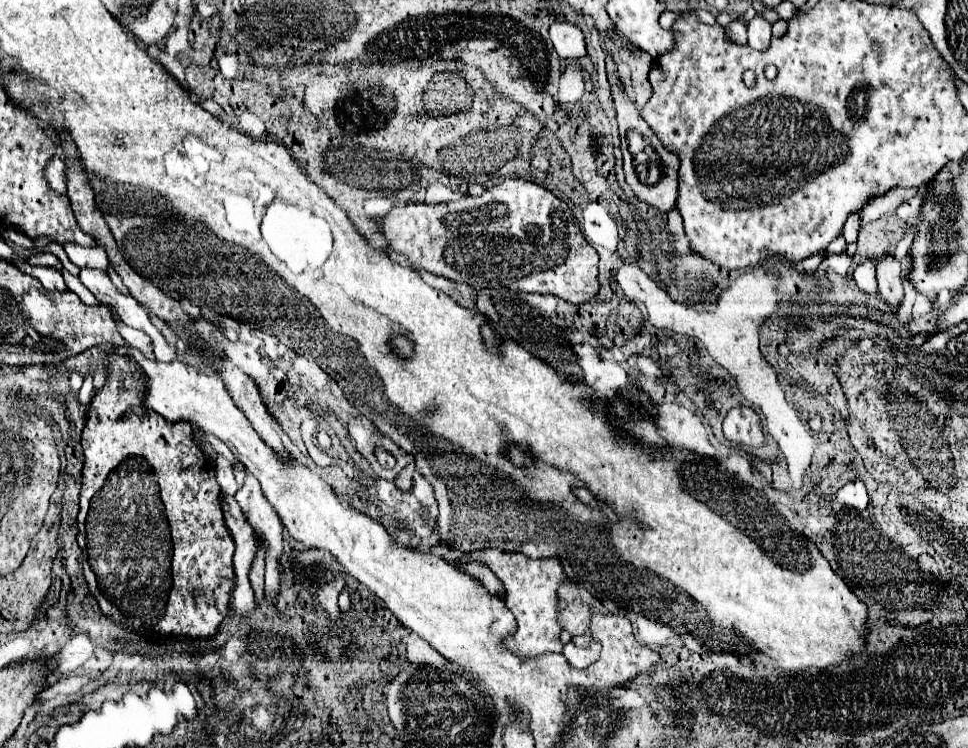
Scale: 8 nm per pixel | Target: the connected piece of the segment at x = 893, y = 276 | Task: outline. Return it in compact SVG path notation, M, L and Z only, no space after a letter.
M891 255L883 257L877 265L877 281L879 281L879 293L885 299L885 303L897 307L903 299L901 263L895 261Z

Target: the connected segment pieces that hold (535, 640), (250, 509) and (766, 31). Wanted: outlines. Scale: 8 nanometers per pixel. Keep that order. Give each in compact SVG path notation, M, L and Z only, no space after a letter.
M481 549L481 551L473 551L473 553L459 557L453 565L461 571L461 565L467 565L473 561L489 567L497 575L497 579L503 583L503 593L497 597L513 611L517 619L517 631L503 641L505 649L513 651L521 659L537 657L549 651L561 653L563 643L559 637L561 637L563 627L559 627L559 621L557 621L559 617L559 593L557 591L561 585L569 583L561 561L557 557L531 559L525 553L503 553L499 549Z
M247 473L245 483L237 489L235 501L239 503L245 519L253 527L253 531L261 537L261 543L267 551L265 555L265 593L269 597L277 597L279 593L279 557L283 553L283 525L279 521L277 511L265 499L257 479Z
M759 13L749 21L747 25L749 31L749 45L757 51L765 51L769 47L771 39L771 23L767 23Z

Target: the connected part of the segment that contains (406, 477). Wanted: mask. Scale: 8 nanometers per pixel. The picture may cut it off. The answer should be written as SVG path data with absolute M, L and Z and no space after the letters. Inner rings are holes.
M407 465L401 475L397 477L395 485L401 489L401 491L409 491L413 487L413 471L415 471L415 465Z

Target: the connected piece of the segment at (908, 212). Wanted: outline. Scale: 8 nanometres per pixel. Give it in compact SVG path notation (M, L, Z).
M915 195L915 197L911 197L909 201L901 203L901 205L897 207L897 211L895 211L895 213L897 213L897 217L899 217L899 219L909 221L909 219L913 219L913 215L919 211L921 203L923 203L923 197L921 197L921 195Z

